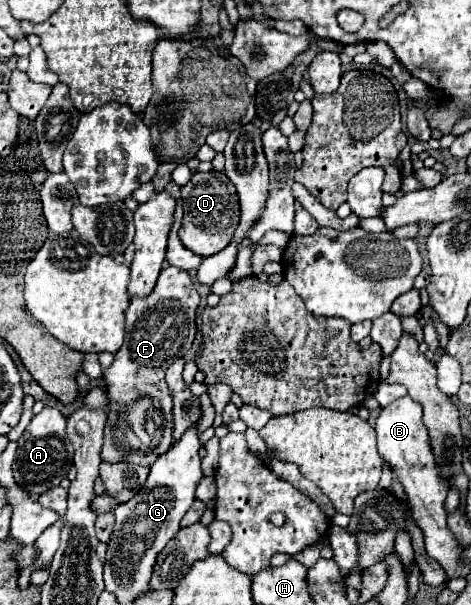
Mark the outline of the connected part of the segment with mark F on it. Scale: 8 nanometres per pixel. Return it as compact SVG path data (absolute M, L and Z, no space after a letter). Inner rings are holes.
M176 266L164 268L158 282L148 296L136 296L126 310L126 336L122 348L116 352L110 368L104 370L104 382L108 390L108 420L104 426L102 460L132 462L150 466L160 454L172 446L172 396L168 392L164 374L172 360L184 358L196 336L196 308L200 294L186 270ZM126 432L132 432L144 448L120 448L126 442Z

